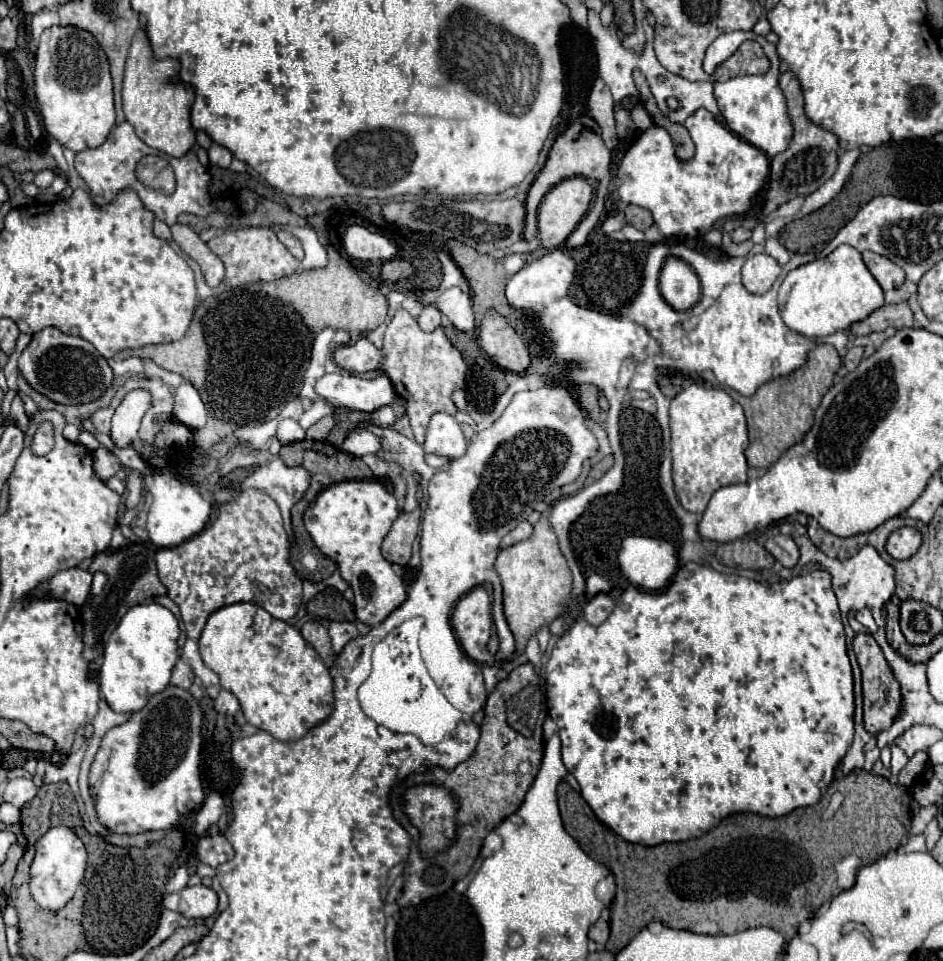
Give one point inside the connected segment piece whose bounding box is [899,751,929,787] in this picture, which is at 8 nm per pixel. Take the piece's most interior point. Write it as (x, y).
(917, 764)

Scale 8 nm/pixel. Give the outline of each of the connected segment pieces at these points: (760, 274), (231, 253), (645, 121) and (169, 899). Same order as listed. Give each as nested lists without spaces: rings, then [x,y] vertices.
[[[765,253],[747,257],[743,265],[743,287],[753,295],[763,295],[771,289],[779,273],[781,273],[781,267],[773,257]]]
[[[249,227],[233,233],[223,233],[209,241],[209,249],[223,261],[223,283],[229,287],[241,287],[251,281],[275,281],[293,275],[299,269],[299,261],[279,243],[277,235],[269,227]]]
[[[637,105],[637,107],[631,111],[631,117],[633,117],[633,123],[637,125],[639,131],[645,131],[645,129],[649,129],[649,127],[653,125],[653,121],[651,121],[651,117],[649,117],[649,113],[645,111],[643,105]]]
[[[195,885],[177,893],[169,893],[163,899],[163,905],[187,919],[205,919],[217,911],[217,895],[205,885]]]

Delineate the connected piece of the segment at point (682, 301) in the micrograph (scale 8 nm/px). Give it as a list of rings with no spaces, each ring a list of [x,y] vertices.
[[[667,259],[661,269],[659,289],[663,299],[677,311],[691,309],[701,297],[701,283],[695,271],[681,259]]]

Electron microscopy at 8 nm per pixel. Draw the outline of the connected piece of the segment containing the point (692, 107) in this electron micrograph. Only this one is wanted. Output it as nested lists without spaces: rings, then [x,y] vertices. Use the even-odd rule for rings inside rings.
[[[643,21],[643,29],[645,29],[645,35],[647,35],[647,43],[645,43],[643,51],[639,53],[639,69],[641,69],[643,75],[647,77],[647,83],[649,83],[649,87],[651,87],[651,93],[653,93],[653,97],[655,97],[655,101],[657,101],[661,113],[663,113],[665,117],[669,117],[673,123],[679,123],[679,125],[683,125],[683,123],[687,121],[687,117],[691,117],[691,115],[693,115],[695,111],[699,111],[699,109],[707,109],[709,113],[713,113],[713,115],[717,117],[719,111],[717,111],[715,97],[713,97],[713,83],[693,83],[693,81],[683,79],[681,75],[669,73],[669,71],[657,61],[657,57],[655,57],[655,53],[653,53],[653,27],[651,27],[647,21]],[[669,97],[679,99],[679,103],[681,103],[683,107],[681,107],[679,111],[669,111],[669,109],[667,109],[667,103],[665,103]]]

